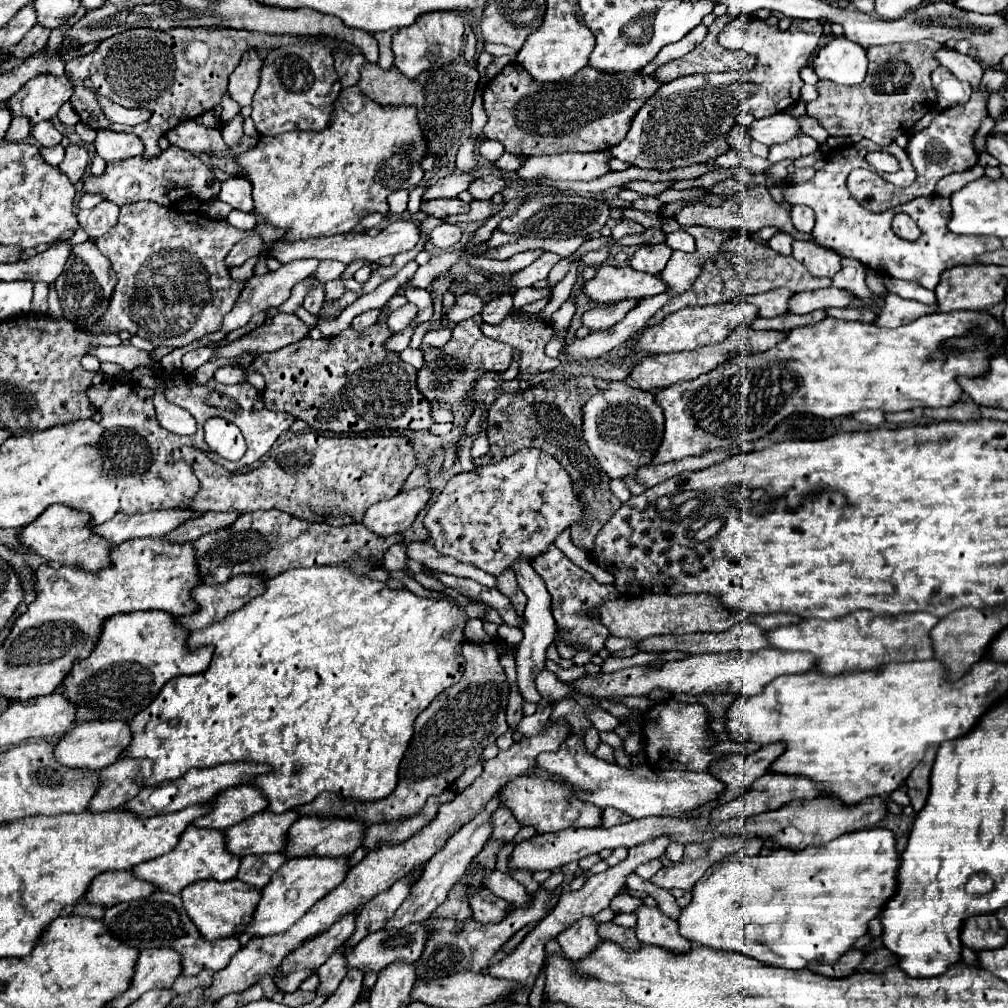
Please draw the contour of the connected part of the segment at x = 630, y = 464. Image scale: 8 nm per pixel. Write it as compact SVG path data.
M607 382L607 388L597 390L597 394L583 404L583 438L609 478L633 476L643 464L651 460L655 448L659 446L661 436L663 436L663 412L655 404L651 392L635 390L625 382Z

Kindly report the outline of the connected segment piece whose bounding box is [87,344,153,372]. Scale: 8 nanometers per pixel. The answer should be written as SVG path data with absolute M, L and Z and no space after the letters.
M91 346L87 350L87 354L95 356L99 362L115 362L119 364L123 370L131 372L133 368L137 366L147 366L151 368L153 362L149 360L149 352L143 352L143 350L137 350L135 346L115 346L115 348L109 348L109 346Z

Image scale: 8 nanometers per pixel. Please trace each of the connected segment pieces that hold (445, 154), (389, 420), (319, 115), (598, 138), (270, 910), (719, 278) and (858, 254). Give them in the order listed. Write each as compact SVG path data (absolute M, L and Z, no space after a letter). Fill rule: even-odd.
M367 62L361 70L357 86L367 98L371 98L379 106L415 106L419 126L427 140L429 156L439 156L453 164L459 146L471 136L471 106L477 82L479 72L473 66L467 66L467 62L453 62L447 68L433 68L431 72L419 74L415 80L407 80L397 68L381 70L377 64Z
M375 324L359 336L349 328L333 338L313 340L305 336L303 340L289 344L275 352L259 354L255 362L257 372L265 378L265 408L283 410L303 420L313 430L329 430L339 434L363 434L363 432L381 432L381 430L427 430L433 420L429 416L431 404L419 396L415 388L415 368L405 364L397 354L391 354L383 348L383 342L391 336L389 328Z
M297 44L291 48L277 48L271 50L263 62L267 64L263 64L261 68L261 82L253 96L253 112L251 112L257 132L261 136L277 136L291 130L313 130L313 132L325 130L329 126L333 104L337 102L341 92L341 84L333 68L331 44Z
M519 64L505 66L483 90L487 112L485 136L505 146L515 156L563 154L563 152L597 152L619 144L643 102L659 88L655 80L641 74L607 74L591 66L579 70L563 82L543 84L531 80Z
M307 856L307 858L289 858L273 876L271 876L271 880L269 880L269 884L267 886L263 886L261 888L261 900L259 900L259 904L257 904L257 908L255 908L255 912L253 912L253 918L251 918L251 922L247 924L247 926L243 926L241 928L241 932L237 934L237 936L241 936L241 934L249 934L251 938L259 938L259 936L269 936L269 934L281 934L281 932L285 932L285 930L289 930L299 918L303 918L307 912L309 912L309 908L313 908L313 904L315 902L319 902L325 894L329 894L339 882L343 882L345 880L345 874L347 874L347 858L321 858L321 856L317 856L317 858L313 858L313 856Z
M737 234L735 238L727 240L727 244L723 244L723 248L719 250L719 256L715 256L703 264L703 272L699 274L699 280L695 280L693 288L683 292L683 296L675 296L675 300L671 300L671 304L667 304L667 308L663 308L663 312L659 312L659 316L655 316L655 320L651 320L649 326L653 326L655 322L663 320L667 314L677 312L685 306L721 304L723 300L729 302L743 294L761 294L761 292L769 292L779 286L785 286L791 292L805 292L805 290L827 288L829 284L831 284L831 278L811 276L803 268L803 264L799 264L793 256L777 254L771 248L767 248L765 244L753 244L749 238Z
M863 138L855 142L849 148L835 148L827 154L825 166L815 172L815 176L805 182L805 184L791 184L783 188L783 196L789 204L807 204L815 210L815 228L813 228L813 238L835 252L839 256L849 256L855 258L867 266L871 266L875 272L891 276L891 278L901 278L901 280L911 280L917 282L919 286L933 290L939 282L939 276L943 270L959 266L959 264L977 264L977 256L993 252L1003 248L1001 240L995 240L995 236L955 236L953 232L947 230L947 220L951 216L951 206L949 198L943 196L927 196L927 198L915 198L907 204L901 204L893 210L887 212L871 212L863 206L859 206L847 190L847 176L853 168L869 168L865 162L865 154L873 150L883 150L897 160L901 160L901 170L895 174L881 172L881 178L891 182L891 184L911 184L915 180L915 168L903 148L899 148L895 142L889 146L879 146L873 144L871 140ZM897 212L909 214L915 224L921 228L923 236L917 242L907 242L901 240L891 232L891 220Z

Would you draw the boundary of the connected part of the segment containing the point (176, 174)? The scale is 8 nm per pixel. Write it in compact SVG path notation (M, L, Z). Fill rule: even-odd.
M169 146L155 158L133 156L121 162L107 164L105 172L101 176L87 176L83 182L83 194L99 194L117 206L139 202L139 200L153 200L163 206L171 206L177 200L185 196L195 196L199 200L213 200L219 196L221 182L215 178L213 170L203 164L199 158L195 158L189 150L183 150L179 146Z

